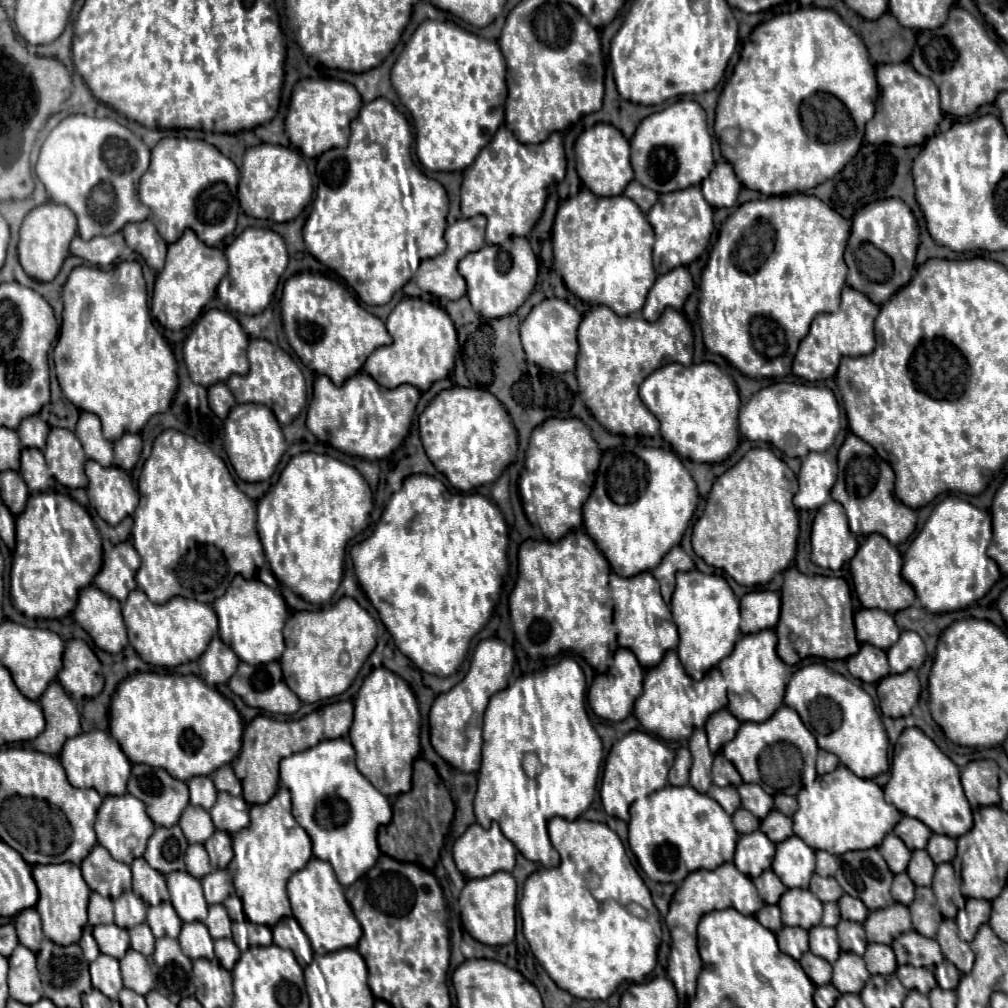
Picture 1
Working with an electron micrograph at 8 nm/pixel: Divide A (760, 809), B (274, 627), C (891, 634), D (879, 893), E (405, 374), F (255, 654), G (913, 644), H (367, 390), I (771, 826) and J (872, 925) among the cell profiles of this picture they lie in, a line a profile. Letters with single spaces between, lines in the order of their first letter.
A
B F
C
D
E
G
H
I
J

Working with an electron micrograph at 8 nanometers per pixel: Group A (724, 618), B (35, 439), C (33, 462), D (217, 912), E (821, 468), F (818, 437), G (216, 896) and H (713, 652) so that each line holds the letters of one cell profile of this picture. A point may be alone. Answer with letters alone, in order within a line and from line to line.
A H
B
C
D
E
F
G

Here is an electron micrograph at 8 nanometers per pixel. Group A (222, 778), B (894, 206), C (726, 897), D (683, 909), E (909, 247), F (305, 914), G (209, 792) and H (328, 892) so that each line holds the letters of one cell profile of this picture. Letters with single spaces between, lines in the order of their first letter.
A
B E
C D
F H
G

